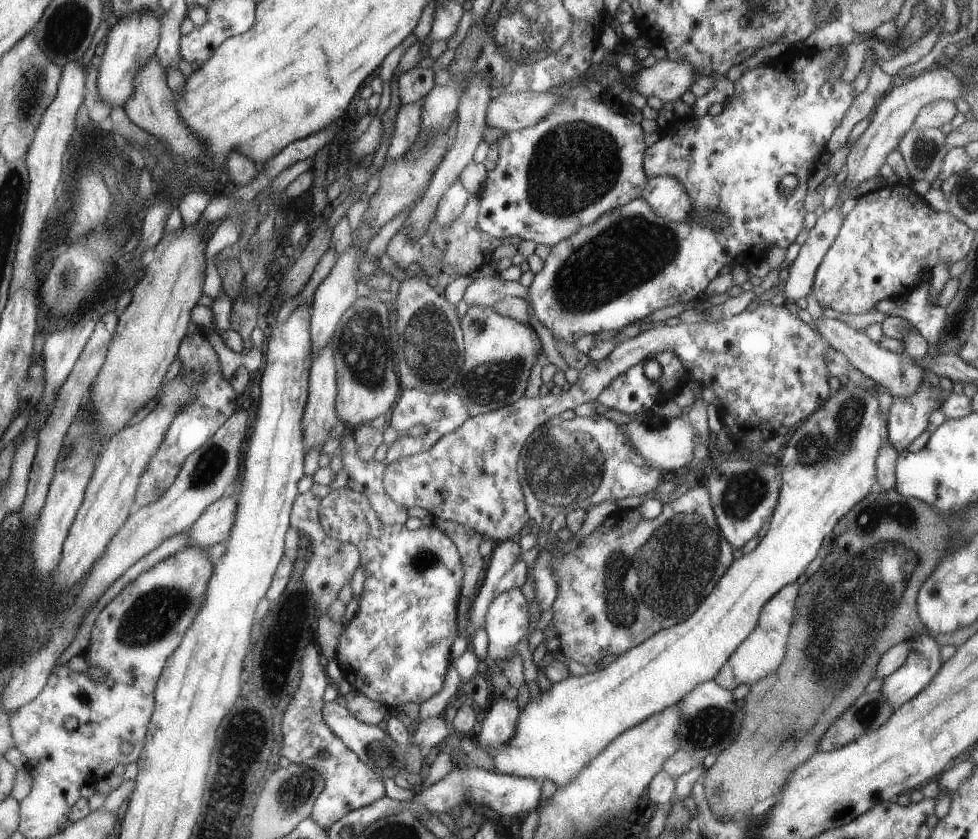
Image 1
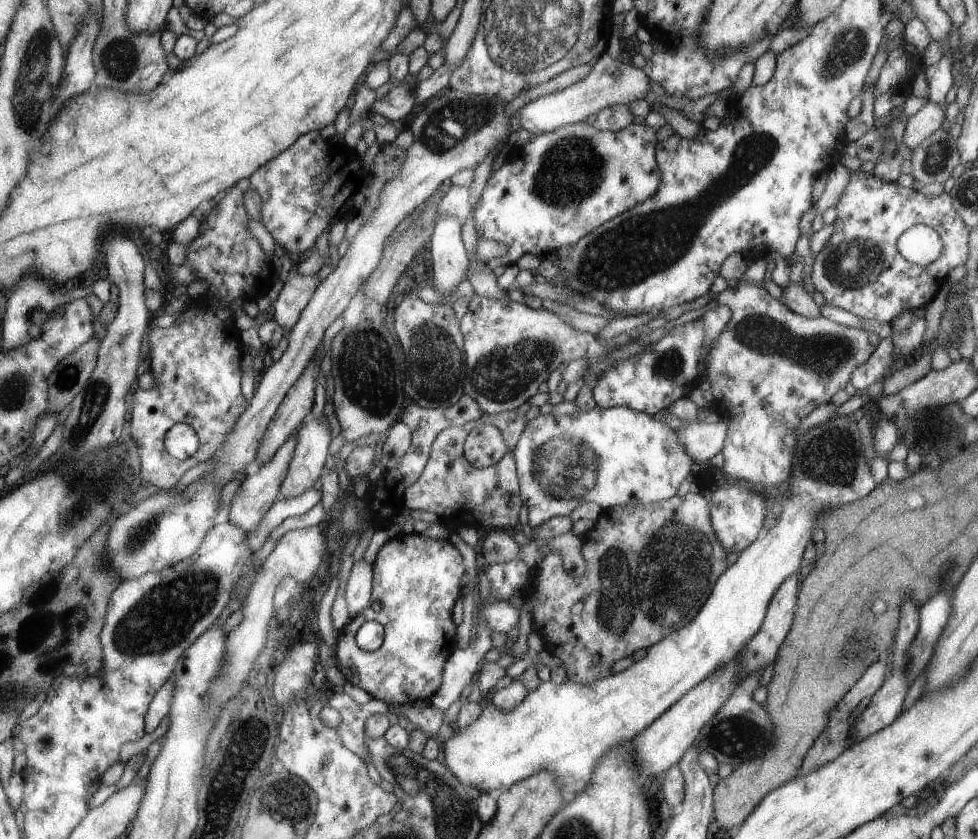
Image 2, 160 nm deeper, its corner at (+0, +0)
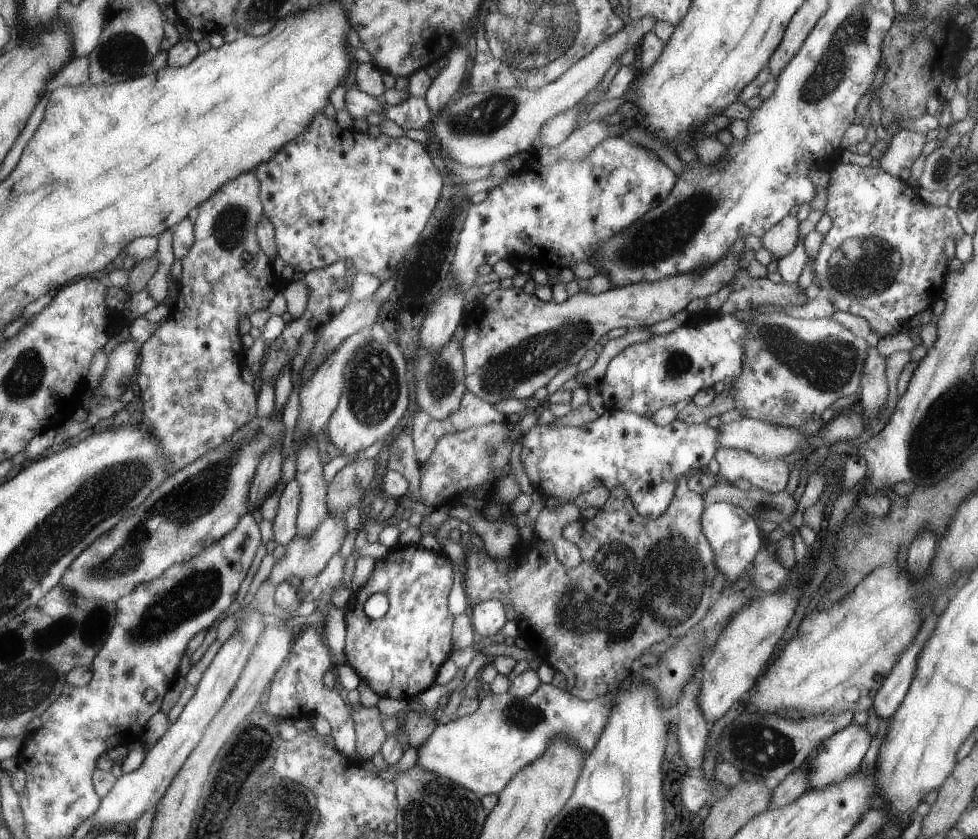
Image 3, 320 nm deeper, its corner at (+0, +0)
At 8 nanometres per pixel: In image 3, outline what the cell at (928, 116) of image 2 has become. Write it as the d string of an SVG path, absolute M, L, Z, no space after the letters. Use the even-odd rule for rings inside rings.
M914 131L897 132L885 154L878 160L880 170L907 182L910 177L910 167L917 161L925 142L924 136Z

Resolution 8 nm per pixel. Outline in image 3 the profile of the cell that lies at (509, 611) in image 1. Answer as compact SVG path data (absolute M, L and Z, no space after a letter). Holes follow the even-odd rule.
M487 599L478 605L470 607L472 629L479 636L491 636L495 634L505 618L503 618L503 604L497 599Z

